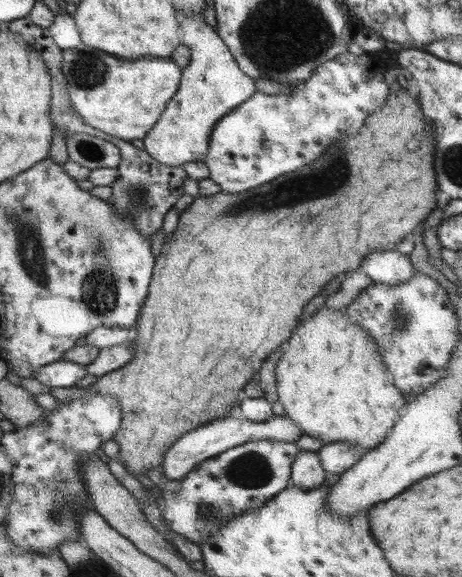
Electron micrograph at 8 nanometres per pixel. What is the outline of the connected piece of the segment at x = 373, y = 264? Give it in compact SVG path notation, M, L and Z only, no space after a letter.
M374 250L362 259L359 268L374 283L396 285L412 278L415 273L414 267L408 255L400 254L394 250Z

